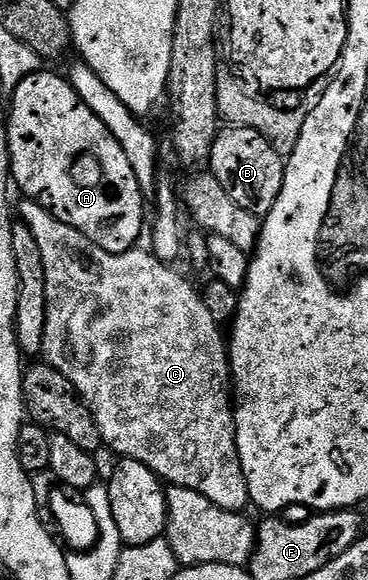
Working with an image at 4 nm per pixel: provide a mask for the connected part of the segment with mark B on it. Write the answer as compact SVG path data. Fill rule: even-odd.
M225 125L217 129L212 151L208 153L210 173L226 188L226 196L251 214L268 214L282 190L285 159L272 147L270 140L254 128Z

